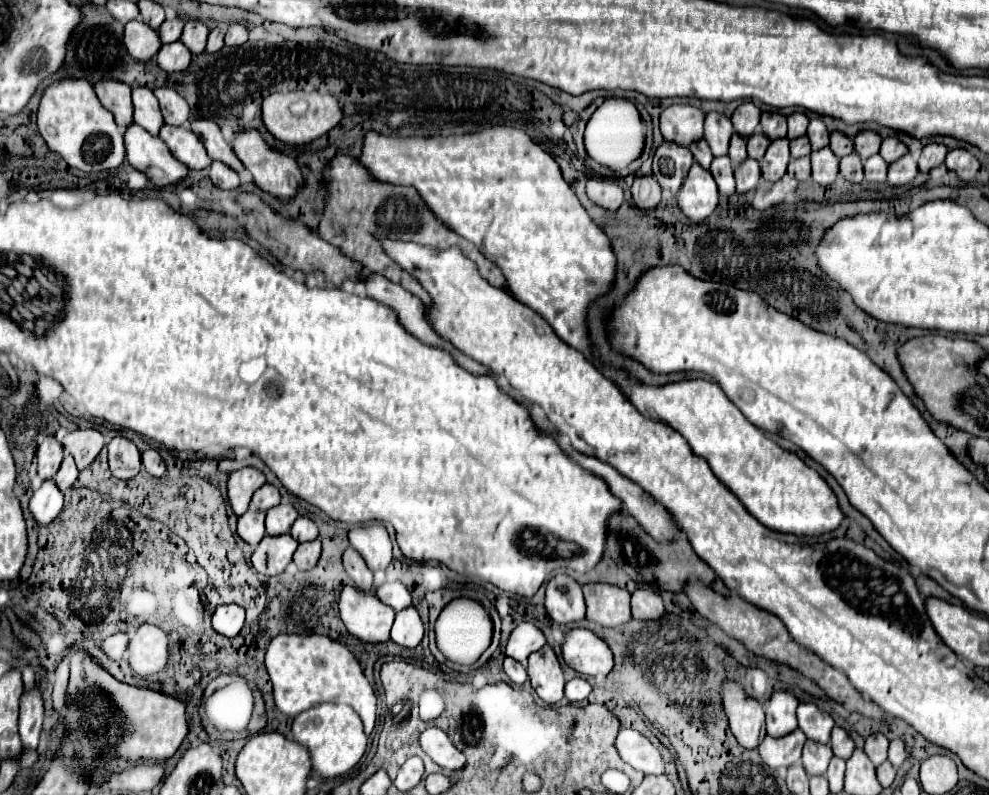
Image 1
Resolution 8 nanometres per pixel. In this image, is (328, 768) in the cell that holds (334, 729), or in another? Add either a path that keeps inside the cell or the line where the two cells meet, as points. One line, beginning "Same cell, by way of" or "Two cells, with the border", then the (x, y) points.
Same cell, by way of (333, 748)

